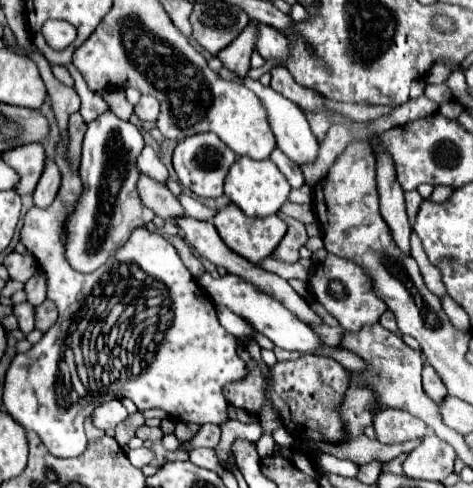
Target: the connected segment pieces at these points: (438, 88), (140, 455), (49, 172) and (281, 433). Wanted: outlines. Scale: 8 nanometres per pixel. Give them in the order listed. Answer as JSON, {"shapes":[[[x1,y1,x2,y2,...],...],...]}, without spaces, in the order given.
{"shapes":[[[427,84,424,93,429,99,439,105,452,98,451,91,444,84]],[[142,446,138,450,130,450,126,456,136,468,142,468,142,466,146,466,146,464,150,464,154,460,154,452,150,448,146,448,146,446]],[[46,158,46,168,38,180,38,186,34,190,34,204,38,208,46,208,52,204,52,200,56,198,56,192,60,188,60,170,56,166,54,160]],[[279,427,272,433,274,441,280,446,285,446,288,448,293,448,295,443,295,438,283,427]]]}

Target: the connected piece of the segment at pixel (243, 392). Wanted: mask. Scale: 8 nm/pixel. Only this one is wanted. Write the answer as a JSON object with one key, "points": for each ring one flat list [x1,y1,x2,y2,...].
{"points":[[240,346,238,356,242,356,242,360,246,364,246,372,248,372,246,380,236,380,236,382,226,384,224,396,226,396,228,404,234,404,236,408,244,408,246,412,258,414,260,406,264,404,264,378,246,348]]}

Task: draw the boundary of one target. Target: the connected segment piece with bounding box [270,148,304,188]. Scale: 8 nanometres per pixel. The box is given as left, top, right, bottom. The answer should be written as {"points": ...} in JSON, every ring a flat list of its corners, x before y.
{"points":[[274,148,274,154,270,154,270,160,280,168,280,172,286,176,292,188,300,188,304,184,304,176,300,172,300,166,294,164,282,150]]}

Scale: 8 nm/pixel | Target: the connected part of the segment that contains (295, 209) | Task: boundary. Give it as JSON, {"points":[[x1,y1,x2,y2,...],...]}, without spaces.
{"points":[[284,202,282,204,282,208,280,208,280,212,282,214,286,214,286,216,292,216,292,218,296,218,296,220,300,220,300,222,304,222,304,224,308,224,308,222,314,222,316,220,316,216,314,216,314,208,310,206,310,204,294,204,294,202]]}

